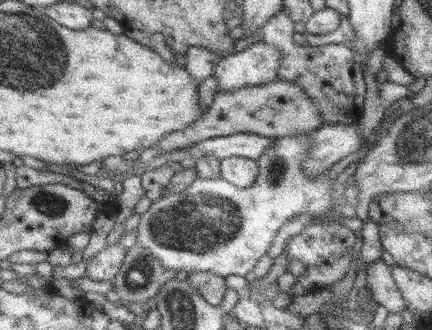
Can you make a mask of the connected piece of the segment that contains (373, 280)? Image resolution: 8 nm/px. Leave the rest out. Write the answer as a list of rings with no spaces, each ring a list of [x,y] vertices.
[[[382,259],[369,263],[365,282],[378,304],[385,306],[388,312],[400,314],[406,308],[406,302],[393,280],[391,269]]]

